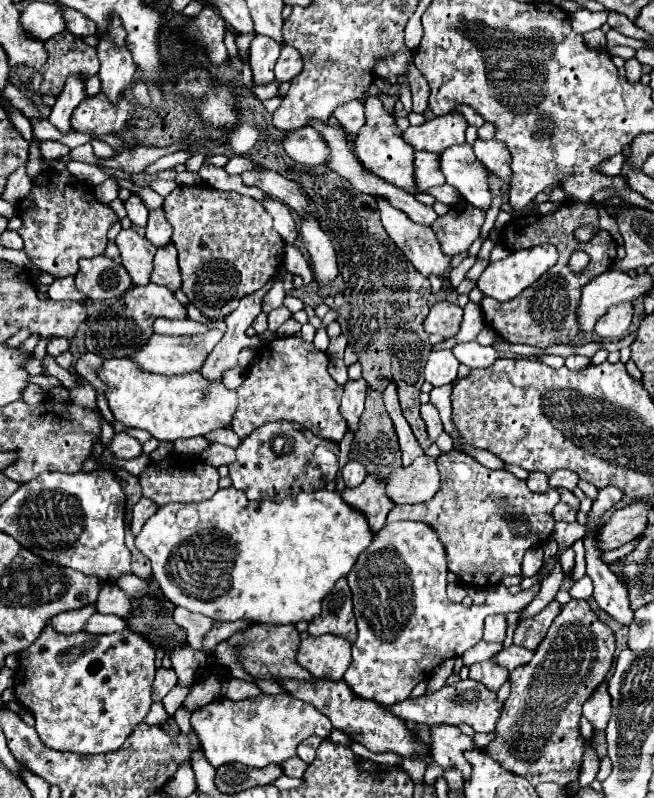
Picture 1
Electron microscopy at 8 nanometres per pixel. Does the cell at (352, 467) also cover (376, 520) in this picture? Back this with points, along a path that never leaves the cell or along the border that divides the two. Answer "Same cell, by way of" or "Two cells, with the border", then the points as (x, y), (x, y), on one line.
Two cells, with the border (346, 488), (352, 489), (358, 487), (359, 485), (361, 485), (363, 481), (365, 481), (368, 474)

